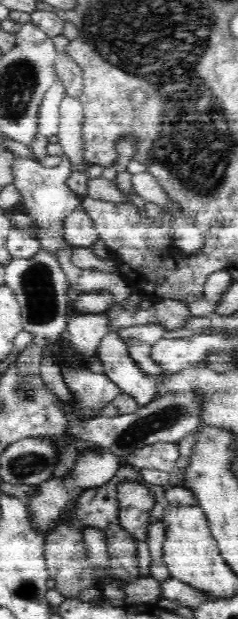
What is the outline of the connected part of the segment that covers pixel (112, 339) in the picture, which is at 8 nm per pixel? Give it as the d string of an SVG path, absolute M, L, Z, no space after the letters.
M118 331L107 333L98 345L98 359L101 361L104 374L137 401L140 407L153 401L158 387L168 378L161 379L148 373L143 373L135 360L127 351L126 343Z

